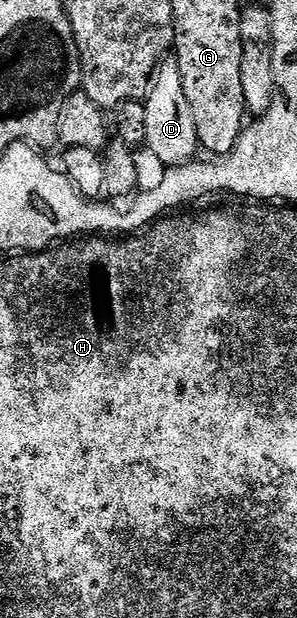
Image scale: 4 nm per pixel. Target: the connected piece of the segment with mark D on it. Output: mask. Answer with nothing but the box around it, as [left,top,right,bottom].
[143,59,199,167]

